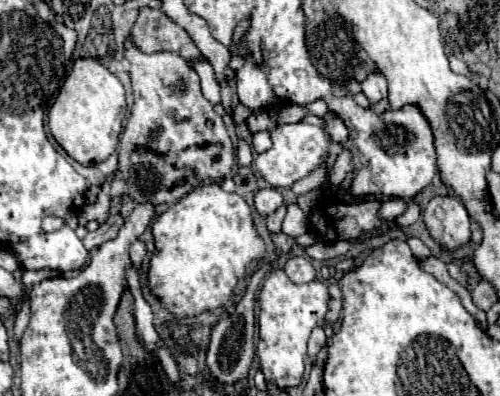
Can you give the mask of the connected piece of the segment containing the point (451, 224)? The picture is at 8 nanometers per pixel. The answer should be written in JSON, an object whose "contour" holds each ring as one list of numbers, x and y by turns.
{"contour":[[434,196,426,210,424,222,430,236,446,250,454,250,470,242,470,216,454,196]]}

